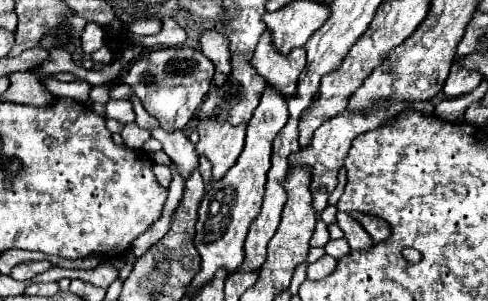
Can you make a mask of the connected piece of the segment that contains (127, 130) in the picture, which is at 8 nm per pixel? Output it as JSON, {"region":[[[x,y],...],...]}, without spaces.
{"region":[[[131,122],[131,124],[125,124],[125,128],[121,132],[121,138],[123,138],[127,148],[139,150],[143,146],[143,142],[149,138],[149,130],[143,130],[135,122]]]}

